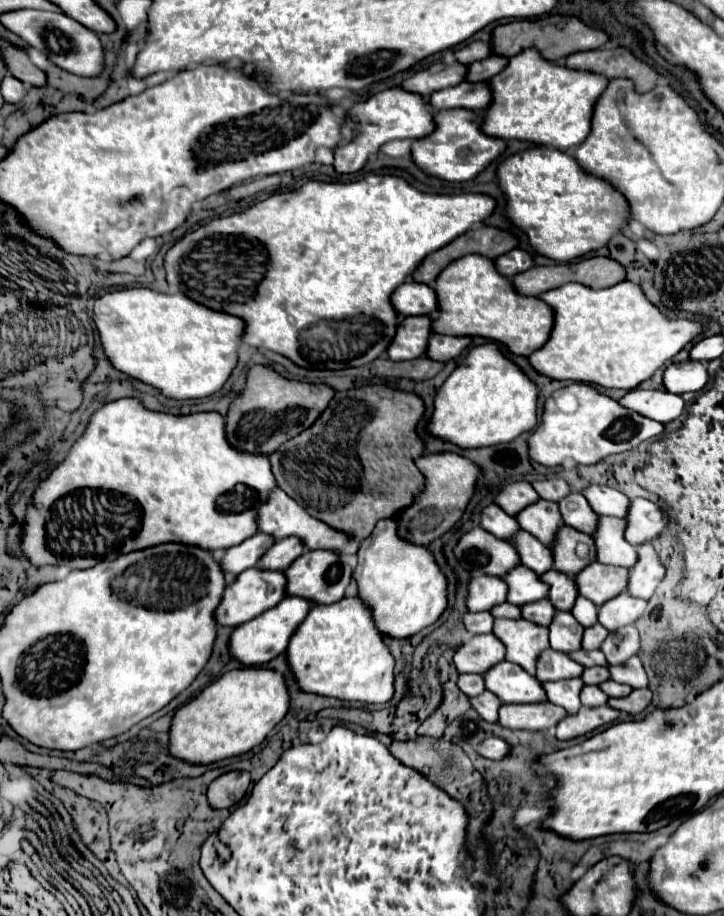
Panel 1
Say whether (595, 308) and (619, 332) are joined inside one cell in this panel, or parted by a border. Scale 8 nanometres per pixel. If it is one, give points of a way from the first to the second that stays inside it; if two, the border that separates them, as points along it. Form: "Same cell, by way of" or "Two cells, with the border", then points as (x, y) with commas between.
Same cell, by way of (613, 327)

